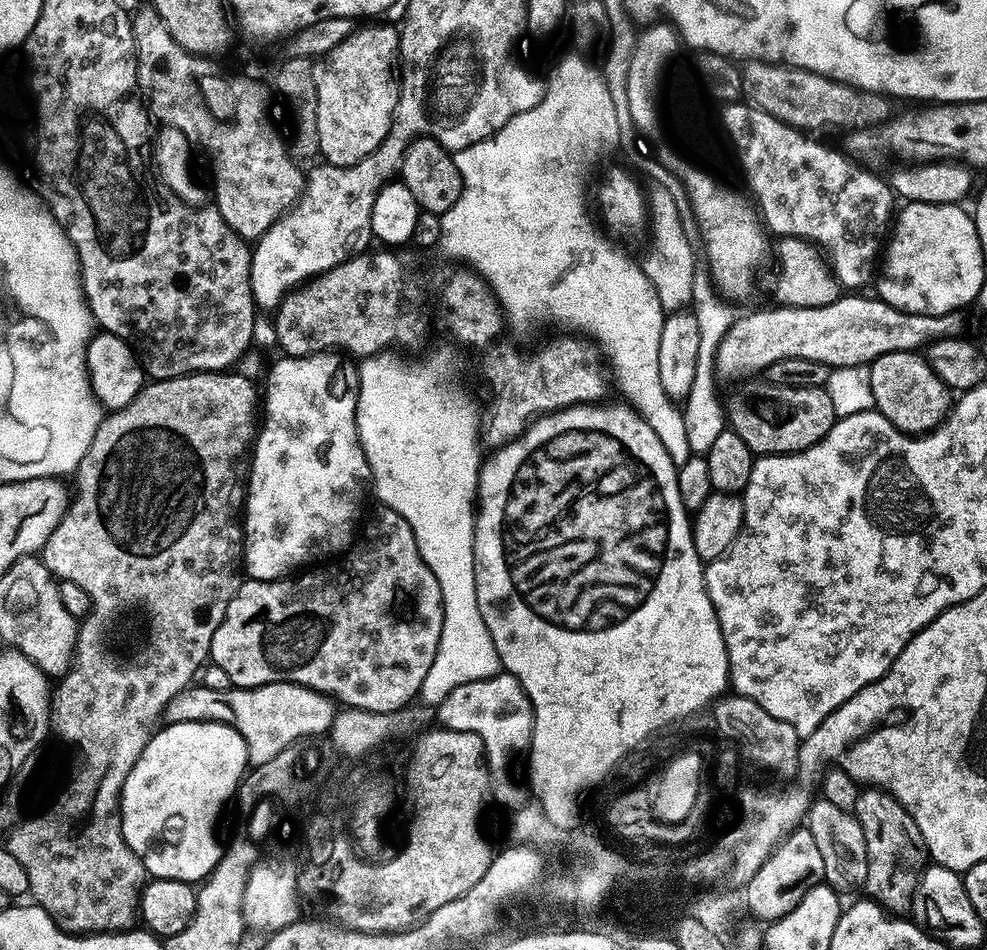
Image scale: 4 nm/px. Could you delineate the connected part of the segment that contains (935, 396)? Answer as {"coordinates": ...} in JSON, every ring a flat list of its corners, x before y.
{"coordinates":[[891,352,872,361,869,370,870,390,875,411,881,412,899,432,927,434,944,423,953,403,953,393,934,374,920,352]]}

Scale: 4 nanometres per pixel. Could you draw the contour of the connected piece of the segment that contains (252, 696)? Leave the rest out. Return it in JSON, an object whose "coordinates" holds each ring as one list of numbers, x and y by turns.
{"coordinates":[[279,680,257,688,183,688,177,696,170,698,164,708,162,720,164,724,203,720,215,724,228,724,234,730,238,730,238,734,242,734,242,742,246,742,248,751,248,763,255,766,262,762,270,762,270,758,282,754,282,750,290,748,299,740,323,737,323,732,325,735,331,729,335,713,333,701,329,697,301,684]]}

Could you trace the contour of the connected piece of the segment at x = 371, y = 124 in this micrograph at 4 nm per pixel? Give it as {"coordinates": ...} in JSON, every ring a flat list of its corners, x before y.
{"coordinates":[[372,22,369,28,357,27,350,33,346,39,341,42,334,50,330,50,319,61,318,67,315,69,316,73,316,93,318,94,318,122,316,123,316,144,318,149,327,163,334,166,350,166,351,164,357,164,362,158,369,156,374,149,376,149,386,138,388,128,392,124,392,115,396,109,396,103,400,101,400,81,394,75,392,76,392,60,394,64,394,57,397,55,400,46,400,33,395,27,391,28,388,24,376,24,380,22]]}

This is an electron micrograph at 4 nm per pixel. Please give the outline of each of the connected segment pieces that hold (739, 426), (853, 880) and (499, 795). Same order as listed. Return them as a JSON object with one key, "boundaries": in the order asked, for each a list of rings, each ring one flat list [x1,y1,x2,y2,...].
{"boundaries":[[[761,382,753,388,744,388,732,396,732,401,726,404,726,420,731,431,746,442,746,446,754,454,762,456,786,456,789,452,801,452,814,446,836,424,838,417,834,412,833,403,825,387,793,388,782,384]],[[823,798,817,800,817,804,815,801,807,813,806,827,810,834,814,834,814,840,822,850,824,880,838,894,852,892,855,888,863,889,868,877,868,847,864,837,864,825,860,824,852,812,834,806,834,802]],[[499,672,490,679,466,683,454,690,438,705,439,723,446,728,478,734,482,738,485,760,488,761,490,792,494,800,511,813,526,808,532,802,531,789,524,783,509,782,508,764,512,758,529,749,532,740,532,703,522,690,516,676]]]}

